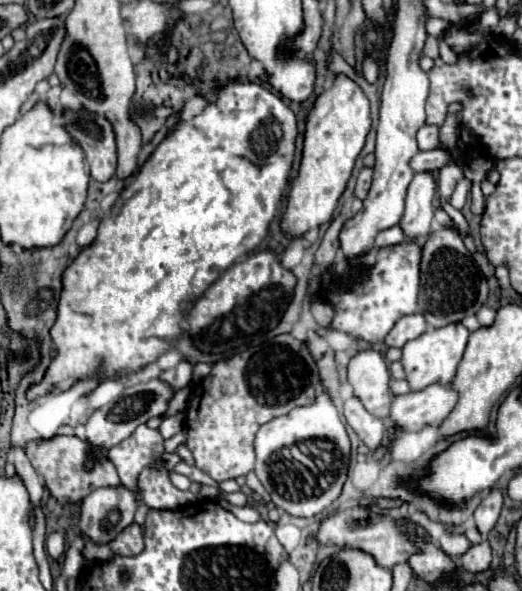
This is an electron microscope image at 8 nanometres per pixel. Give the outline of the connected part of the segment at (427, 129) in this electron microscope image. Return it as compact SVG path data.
M422 126L418 130L418 148L420 150L434 150L440 148L440 128L438 126Z

